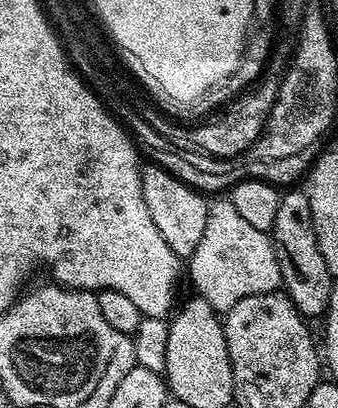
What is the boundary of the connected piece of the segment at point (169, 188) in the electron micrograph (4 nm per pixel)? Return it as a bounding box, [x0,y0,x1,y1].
[142,162,208,258]

